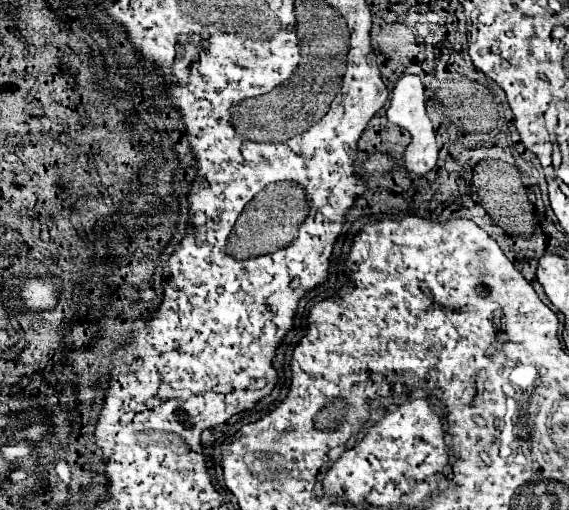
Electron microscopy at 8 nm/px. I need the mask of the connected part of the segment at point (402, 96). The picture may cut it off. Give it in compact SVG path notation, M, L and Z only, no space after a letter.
M404 74L394 90L392 90L392 100L390 100L390 108L386 110L386 120L392 122L392 124L398 124L402 128L406 128L411 134L412 140L406 150L402 152L402 158L400 158L400 168L404 168L406 172L412 172L412 174L426 174L428 170L434 168L436 164L436 158L438 158L438 146L436 146L435 130L431 120L426 113L426 103L424 95L424 86L420 82L420 76L418 74Z

